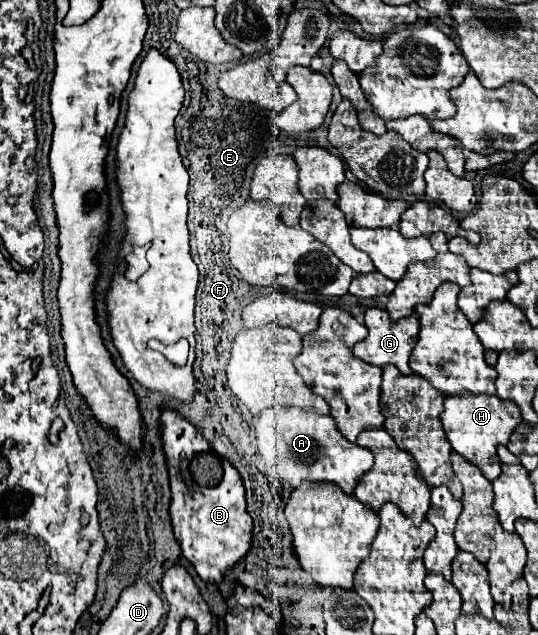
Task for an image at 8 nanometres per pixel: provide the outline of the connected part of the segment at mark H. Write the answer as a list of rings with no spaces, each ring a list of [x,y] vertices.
[[[455,396],[445,398],[445,410],[441,412],[441,424],[453,450],[465,460],[475,464],[487,480],[495,480],[501,474],[497,446],[507,444],[515,428],[521,424],[519,408],[513,402],[499,402],[495,396]]]

